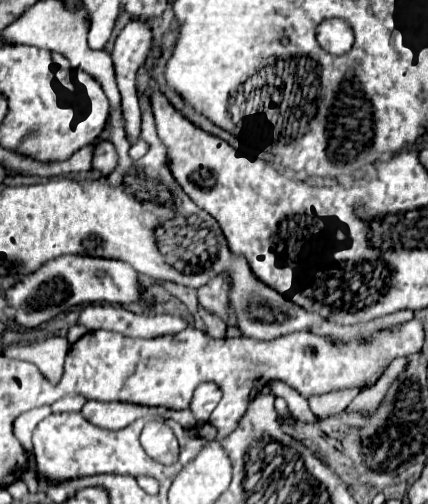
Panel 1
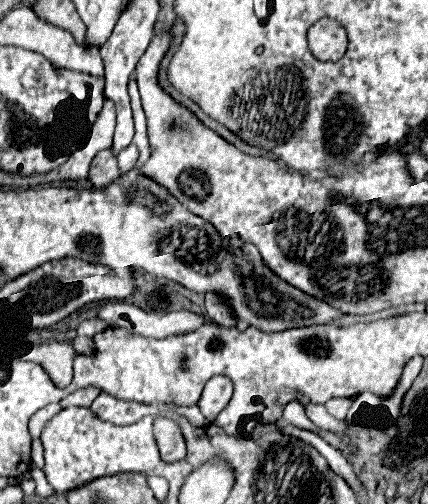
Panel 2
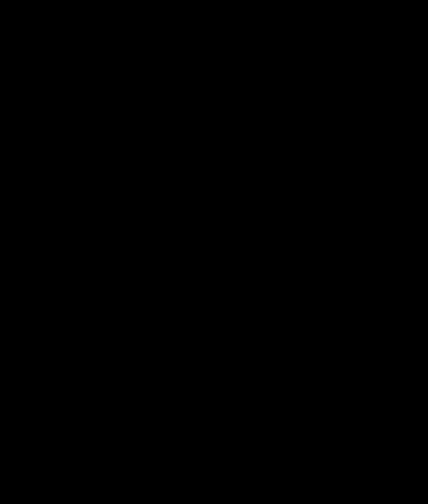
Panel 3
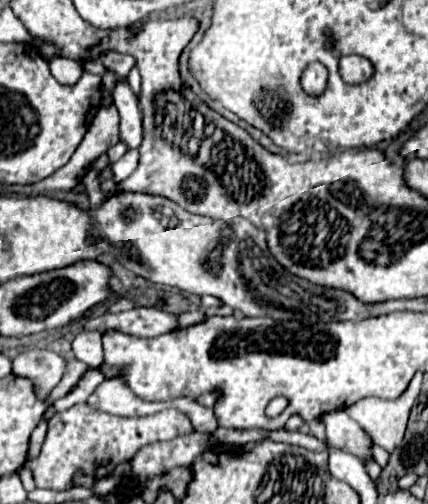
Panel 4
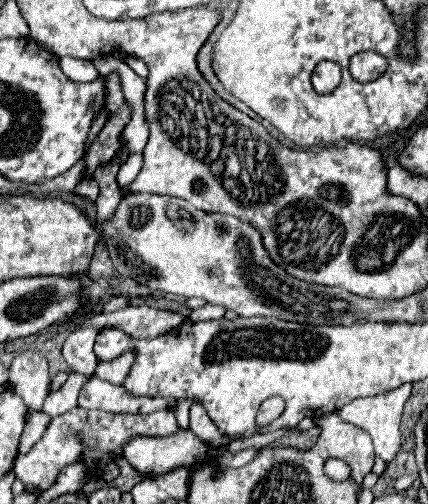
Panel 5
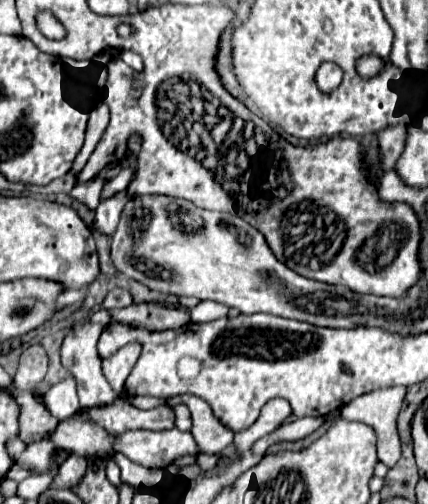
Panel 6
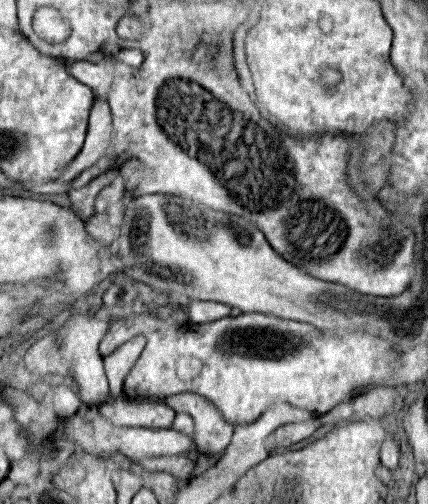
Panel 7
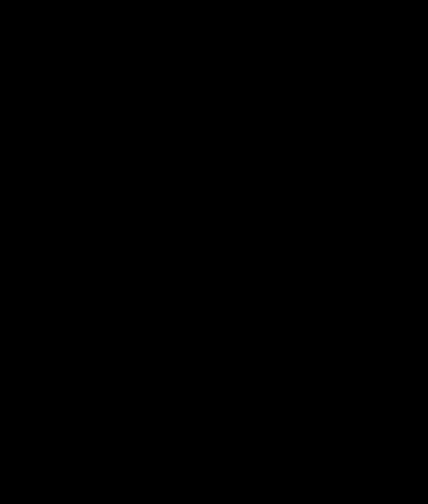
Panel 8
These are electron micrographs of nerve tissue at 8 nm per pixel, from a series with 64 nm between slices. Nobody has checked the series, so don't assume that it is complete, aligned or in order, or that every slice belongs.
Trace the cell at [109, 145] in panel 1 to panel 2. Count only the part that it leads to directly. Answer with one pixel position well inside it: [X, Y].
[105, 170]

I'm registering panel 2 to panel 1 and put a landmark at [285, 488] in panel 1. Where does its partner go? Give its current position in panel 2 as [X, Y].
[293, 486]

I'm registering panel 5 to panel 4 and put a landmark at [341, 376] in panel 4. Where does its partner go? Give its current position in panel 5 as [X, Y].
[332, 379]

